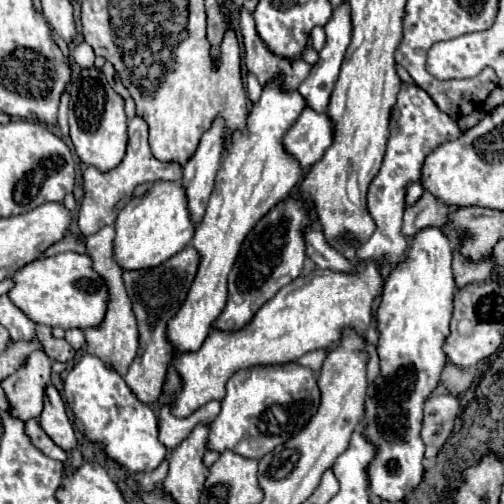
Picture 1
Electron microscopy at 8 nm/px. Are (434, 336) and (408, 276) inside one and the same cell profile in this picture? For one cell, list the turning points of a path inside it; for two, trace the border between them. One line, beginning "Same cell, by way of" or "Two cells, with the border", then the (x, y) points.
Same cell, by way of (433, 337)

